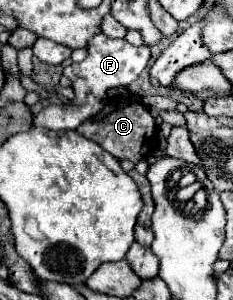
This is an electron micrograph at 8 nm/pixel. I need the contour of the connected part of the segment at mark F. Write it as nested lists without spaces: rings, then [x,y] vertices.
[[[96,33],[88,41],[88,57],[80,63],[72,63],[64,67],[64,75],[72,81],[72,89],[76,97],[68,104],[49,105],[34,117],[34,127],[44,127],[52,131],[68,131],[76,129],[82,121],[92,117],[92,113],[98,113],[104,107],[106,91],[112,87],[130,85],[138,79],[138,75],[144,71],[151,59],[150,47],[142,45],[134,47],[126,39],[112,39],[104,33]]]

